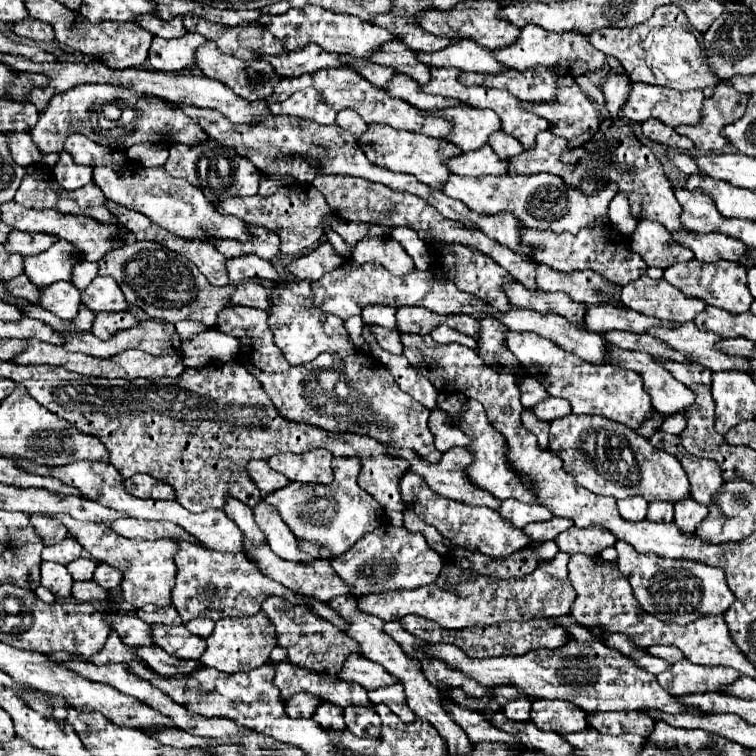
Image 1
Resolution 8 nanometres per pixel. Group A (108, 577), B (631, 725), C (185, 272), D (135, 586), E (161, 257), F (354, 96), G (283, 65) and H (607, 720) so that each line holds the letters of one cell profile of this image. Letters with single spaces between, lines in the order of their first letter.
A
B H
C E
D
F
G

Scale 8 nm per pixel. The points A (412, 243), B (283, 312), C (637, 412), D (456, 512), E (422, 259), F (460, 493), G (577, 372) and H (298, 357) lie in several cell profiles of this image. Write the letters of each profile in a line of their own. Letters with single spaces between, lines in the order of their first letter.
A E
B H
C G
D
F

